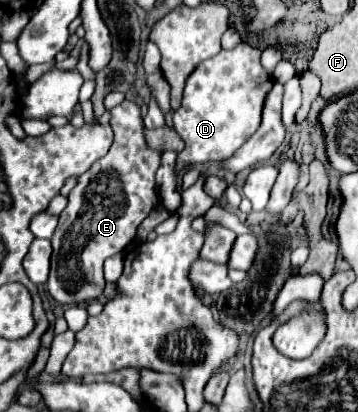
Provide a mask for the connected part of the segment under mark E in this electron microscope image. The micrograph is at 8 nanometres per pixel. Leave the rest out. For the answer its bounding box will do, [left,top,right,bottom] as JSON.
[47,99,161,303]

